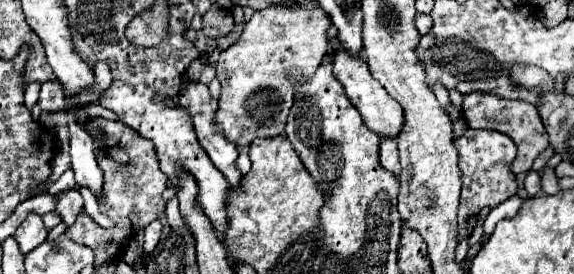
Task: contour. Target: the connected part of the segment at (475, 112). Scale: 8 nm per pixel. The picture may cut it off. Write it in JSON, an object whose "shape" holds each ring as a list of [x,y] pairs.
{"shape":[[[469,93],[463,99],[463,117],[467,119],[467,125],[471,129],[493,129],[509,135],[517,145],[517,157],[513,161],[513,173],[529,171],[535,157],[549,145],[541,115],[537,107],[533,107],[527,101],[511,101],[497,95],[485,95],[485,93]]]}

